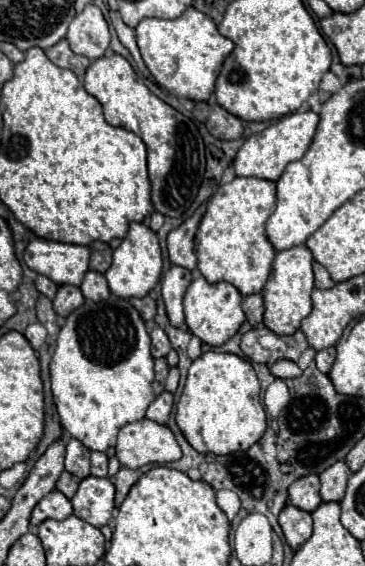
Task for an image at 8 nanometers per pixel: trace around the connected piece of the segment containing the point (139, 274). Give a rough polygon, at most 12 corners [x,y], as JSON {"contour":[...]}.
{"contour":[[130,223],[104,273],[122,299],[144,297],[160,281],[156,233]]}

